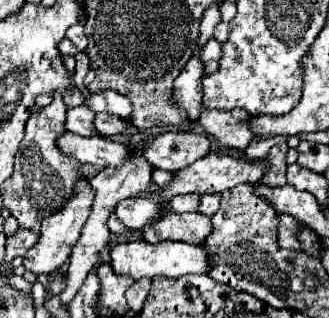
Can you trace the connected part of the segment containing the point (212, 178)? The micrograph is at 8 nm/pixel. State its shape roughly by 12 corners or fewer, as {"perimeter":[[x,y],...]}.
{"perimeter":[[209,152],[161,188],[177,194],[225,192],[259,182],[265,160]]}

